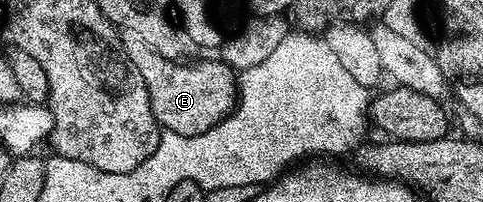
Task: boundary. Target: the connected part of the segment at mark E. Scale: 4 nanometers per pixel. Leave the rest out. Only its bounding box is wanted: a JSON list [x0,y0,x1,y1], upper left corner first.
[123,34,238,135]

